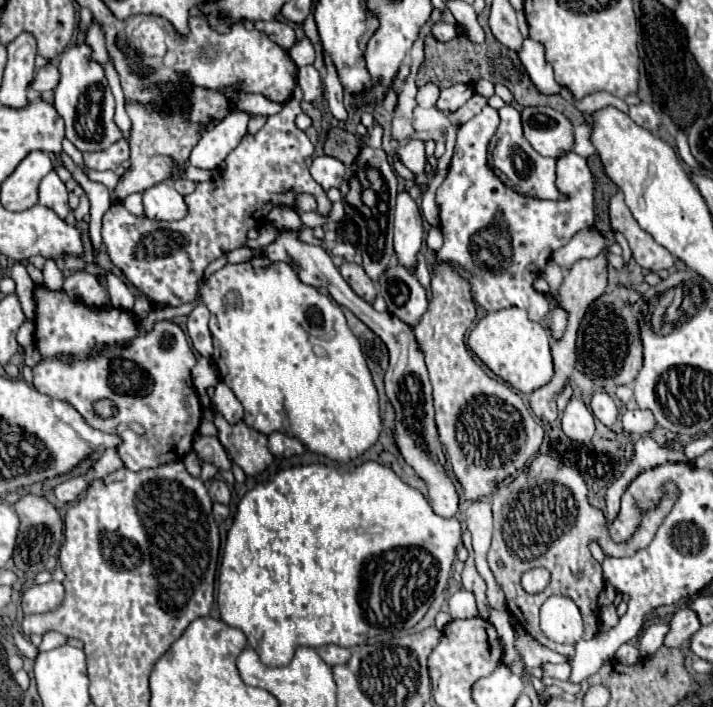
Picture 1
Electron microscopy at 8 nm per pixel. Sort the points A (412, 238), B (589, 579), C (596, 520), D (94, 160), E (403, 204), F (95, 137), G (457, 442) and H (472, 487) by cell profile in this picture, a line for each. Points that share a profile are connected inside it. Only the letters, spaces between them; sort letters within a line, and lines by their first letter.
A E
B C
D
F
G H

